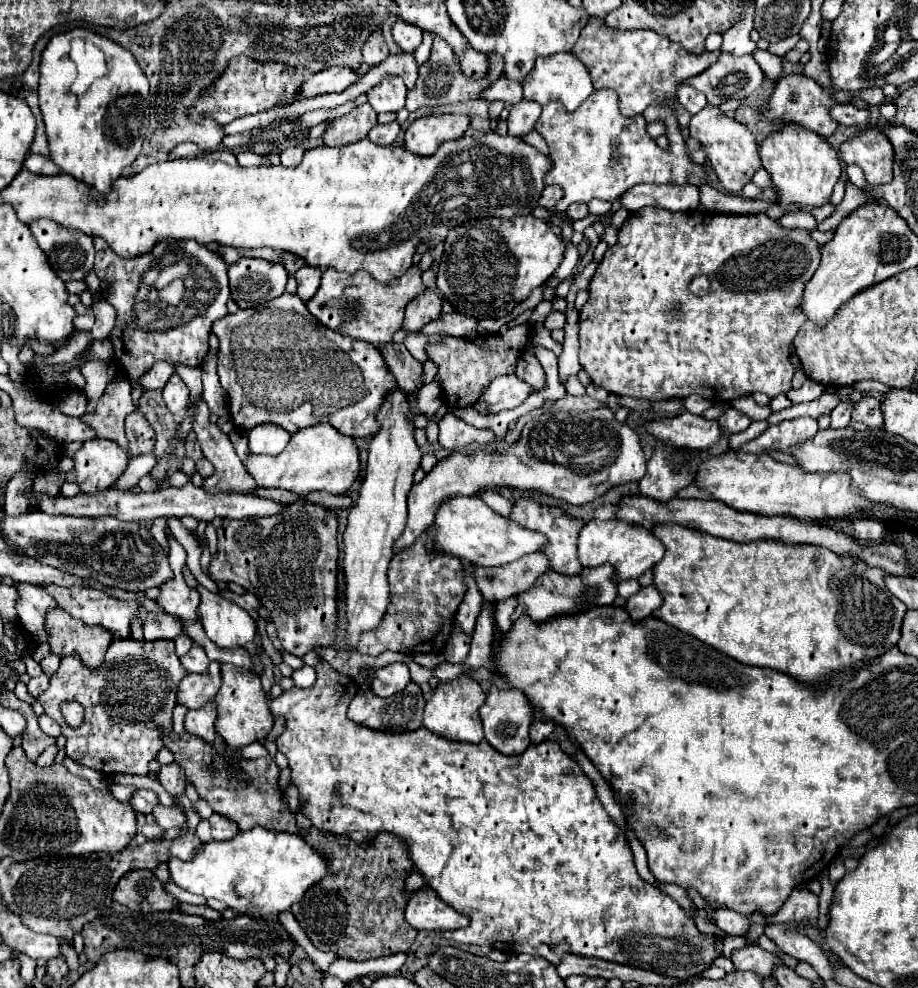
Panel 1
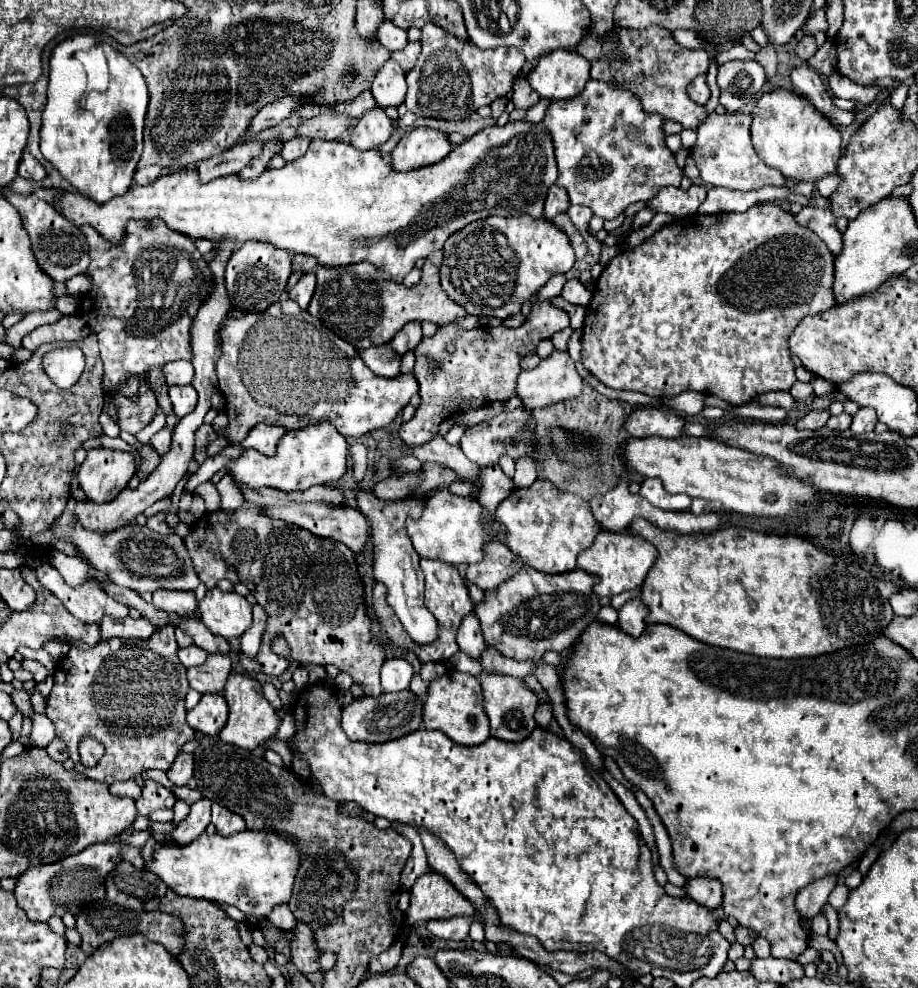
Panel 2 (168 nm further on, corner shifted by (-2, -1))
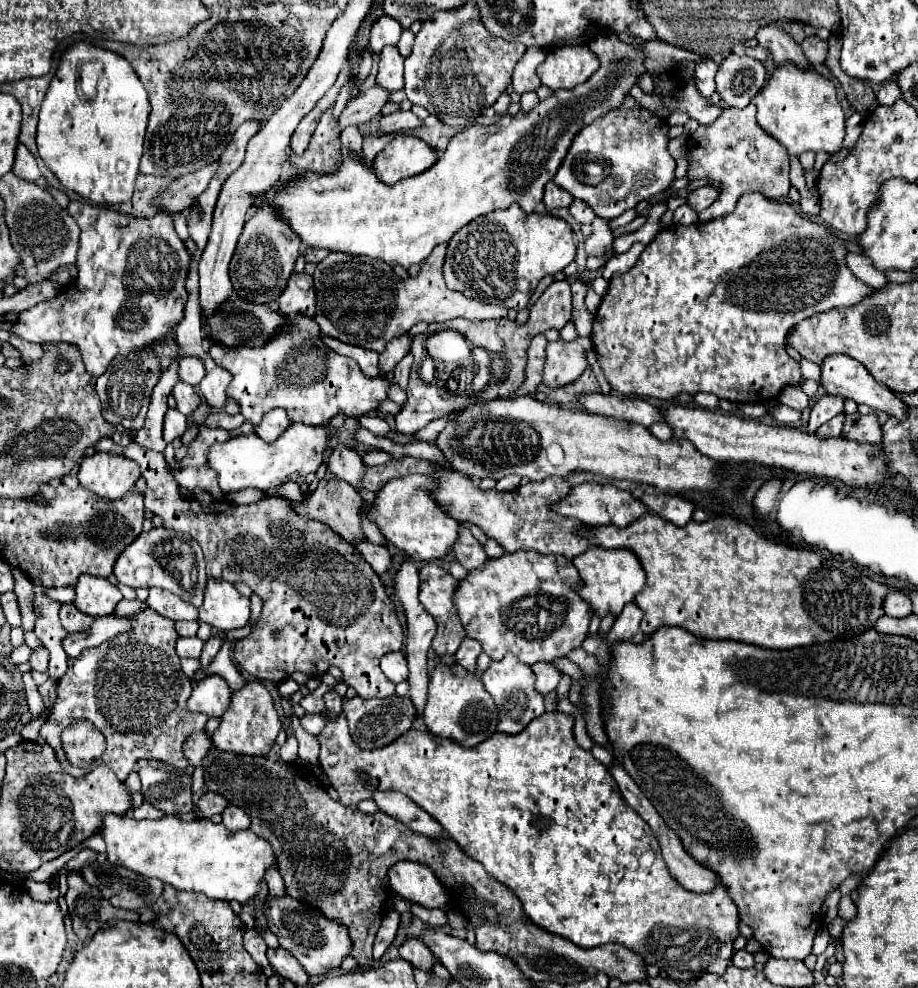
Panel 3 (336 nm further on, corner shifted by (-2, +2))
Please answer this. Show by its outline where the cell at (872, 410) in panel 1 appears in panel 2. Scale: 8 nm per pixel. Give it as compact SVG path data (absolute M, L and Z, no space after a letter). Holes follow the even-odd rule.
M860 407L860 411L854 415L852 419L852 425L850 425L850 431L852 433L864 433L864 431L874 431L878 419L874 415L874 409L870 407Z

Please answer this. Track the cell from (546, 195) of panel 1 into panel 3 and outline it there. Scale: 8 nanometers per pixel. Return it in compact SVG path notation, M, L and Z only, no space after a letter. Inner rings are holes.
M548 182L546 184L546 190L544 190L544 204L548 206L548 210L556 210L556 208L568 208L572 204L572 196L562 190L560 186L556 186L554 182Z

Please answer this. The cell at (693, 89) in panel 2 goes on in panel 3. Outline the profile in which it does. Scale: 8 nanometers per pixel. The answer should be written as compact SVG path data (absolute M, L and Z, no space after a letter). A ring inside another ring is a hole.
M706 58L704 62L696 64L696 72L694 72L694 82L698 86L698 92L704 96L704 98L710 98L716 90L716 82L714 82L714 76L716 76L716 70L718 70L718 64L710 58Z

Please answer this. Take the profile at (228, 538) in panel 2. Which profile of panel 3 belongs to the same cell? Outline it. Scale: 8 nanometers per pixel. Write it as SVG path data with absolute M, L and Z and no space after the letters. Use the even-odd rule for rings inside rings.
M130 442L122 448L122 454L140 464L146 480L146 510L158 514L164 520L164 528L182 530L200 544L206 558L206 576L226 582L244 582L264 600L262 616L252 634L238 640L234 646L234 658L240 668L262 682L282 682L292 672L322 676L330 666L336 666L342 670L346 684L352 686L360 698L386 698L394 694L394 682L382 674L378 664L384 654L402 648L402 626L378 574L354 550L354 546L326 524L296 516L290 506L276 496L266 496L254 504L234 504L230 500L216 500L206 506L196 504L196 500L180 504L180 486L174 480L162 452Z

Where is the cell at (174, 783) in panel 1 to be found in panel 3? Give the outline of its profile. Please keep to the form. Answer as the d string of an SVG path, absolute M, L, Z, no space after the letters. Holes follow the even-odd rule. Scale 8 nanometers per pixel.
M200 730L198 734L192 734L192 736L184 742L184 746L182 746L186 760L188 760L188 764L192 764L192 766L198 766L198 764L202 762L202 758L206 756L206 750L208 750L208 748L210 748L210 738L206 736L204 730Z

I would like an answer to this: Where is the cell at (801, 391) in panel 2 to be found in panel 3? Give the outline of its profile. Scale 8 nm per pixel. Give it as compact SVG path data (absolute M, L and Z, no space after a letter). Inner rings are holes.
M786 386L786 388L780 392L778 400L780 400L782 404L794 408L794 410L804 410L804 408L808 406L808 396L806 396L806 394L802 392L802 388L798 388L798 386Z

